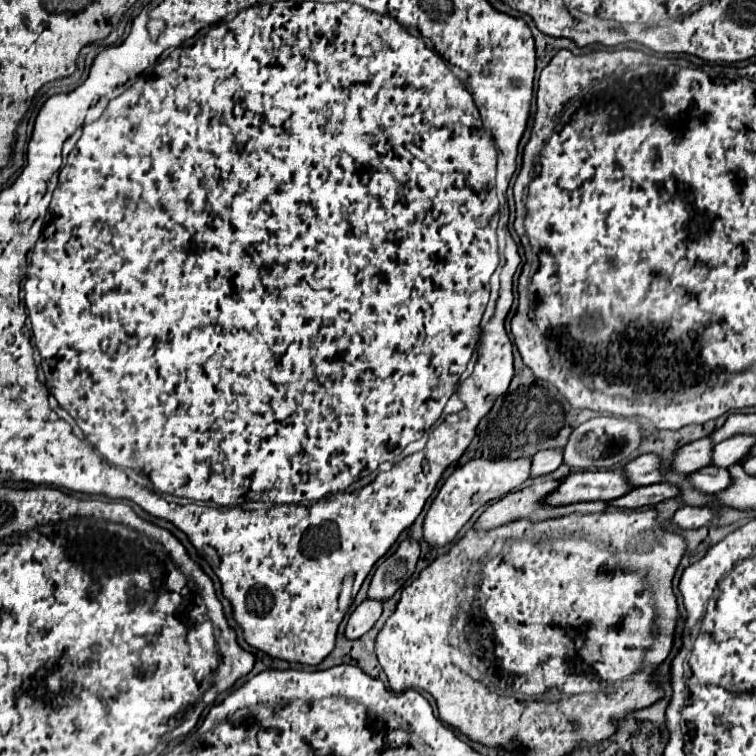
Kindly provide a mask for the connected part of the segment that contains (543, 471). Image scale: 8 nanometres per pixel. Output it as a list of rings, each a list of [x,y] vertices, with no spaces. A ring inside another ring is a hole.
[[[548,449],[548,451],[538,451],[532,457],[532,469],[530,469],[530,477],[542,477],[548,475],[552,471],[556,471],[562,463],[562,451],[556,449]]]

